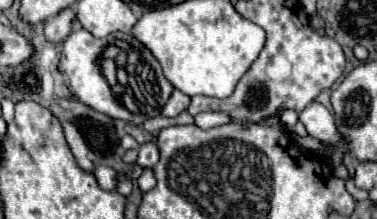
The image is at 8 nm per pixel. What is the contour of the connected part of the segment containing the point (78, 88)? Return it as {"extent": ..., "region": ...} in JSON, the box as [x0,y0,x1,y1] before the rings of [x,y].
{"extent":[60,29,146,125],"region":[[[78,29],[72,31],[62,45],[62,55],[60,55],[60,73],[68,79],[68,89],[70,93],[82,101],[84,105],[92,107],[98,113],[104,113],[112,119],[122,119],[128,123],[136,123],[140,125],[146,117],[144,115],[132,115],[128,109],[122,107],[122,103],[112,95],[112,89],[108,87],[108,83],[104,83],[104,77],[100,75],[100,67],[96,67],[96,55],[100,55],[100,51],[104,51],[104,39],[96,39],[92,33],[88,33],[86,29]]]}

